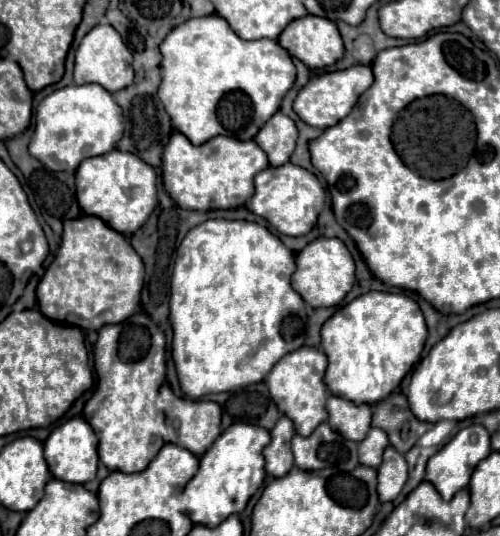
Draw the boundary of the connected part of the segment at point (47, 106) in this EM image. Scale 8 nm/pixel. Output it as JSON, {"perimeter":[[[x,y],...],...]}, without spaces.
{"perimeter":[[[97,83],[71,85],[53,91],[39,103],[29,153],[51,171],[75,171],[83,159],[115,149],[121,137],[123,115],[113,95]]]}

